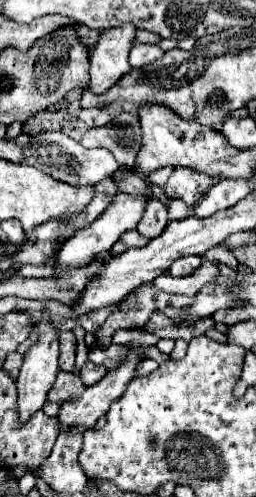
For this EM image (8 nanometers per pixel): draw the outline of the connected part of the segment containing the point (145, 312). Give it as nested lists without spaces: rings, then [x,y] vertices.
[[[141,289],[133,291],[119,303],[119,309],[113,309],[107,321],[97,329],[95,339],[97,347],[101,347],[101,339],[111,339],[119,329],[145,329],[149,317],[159,311],[167,315],[173,323],[181,323],[185,319],[183,309],[193,303],[193,297],[185,295],[169,295],[159,289],[151,291]]]

